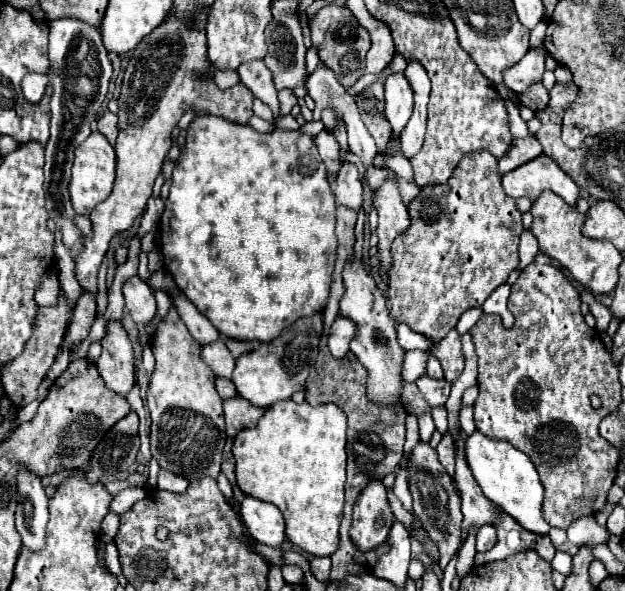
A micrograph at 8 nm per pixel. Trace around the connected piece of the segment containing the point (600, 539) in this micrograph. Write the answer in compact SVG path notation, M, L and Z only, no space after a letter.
M582 517L568 527L568 541L574 545L608 543L608 531L600 527L592 517Z

